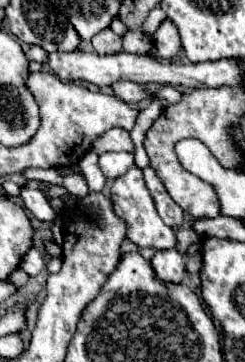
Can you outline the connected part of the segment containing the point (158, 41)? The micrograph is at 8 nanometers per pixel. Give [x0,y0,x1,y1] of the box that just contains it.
[155,18,181,58]

